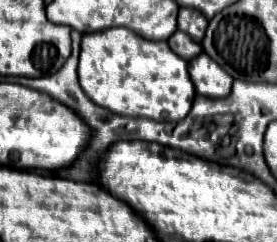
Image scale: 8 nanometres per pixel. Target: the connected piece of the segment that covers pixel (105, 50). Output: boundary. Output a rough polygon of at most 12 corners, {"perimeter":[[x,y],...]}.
{"perimeter":[[125,27],[83,35],[85,95],[117,115],[181,121],[187,61]]}

